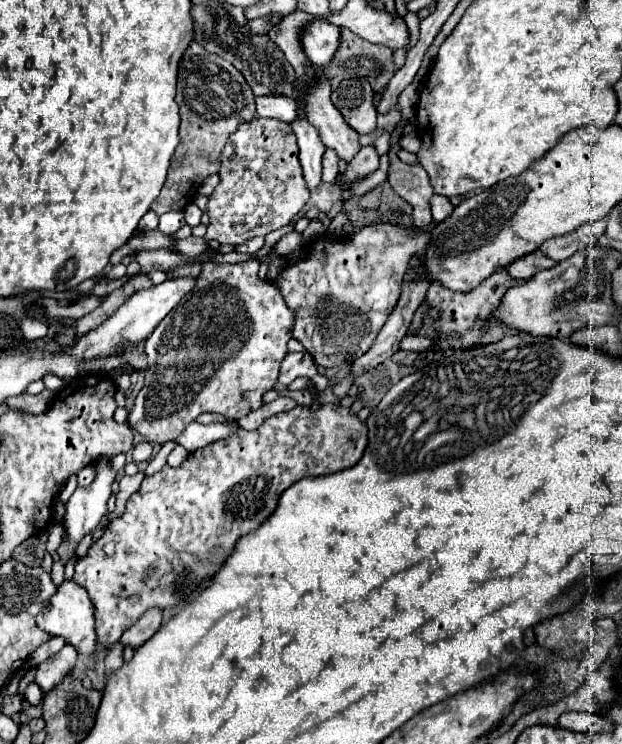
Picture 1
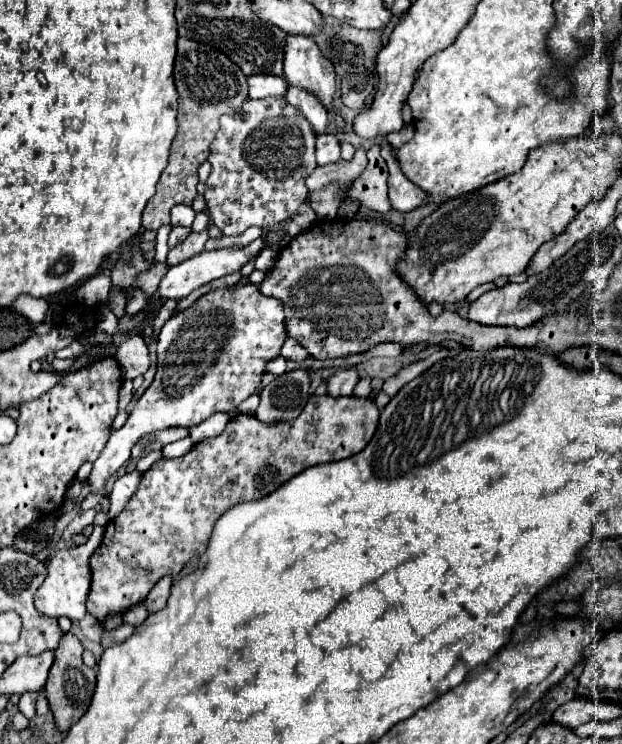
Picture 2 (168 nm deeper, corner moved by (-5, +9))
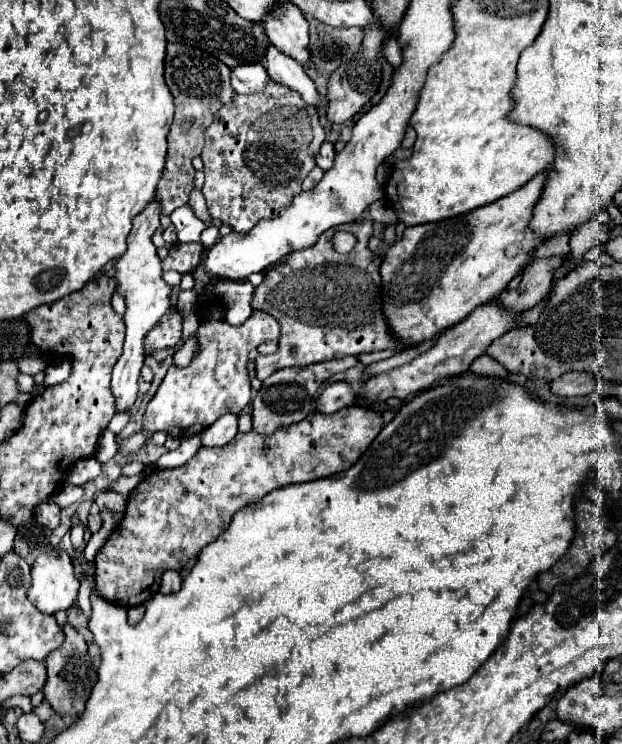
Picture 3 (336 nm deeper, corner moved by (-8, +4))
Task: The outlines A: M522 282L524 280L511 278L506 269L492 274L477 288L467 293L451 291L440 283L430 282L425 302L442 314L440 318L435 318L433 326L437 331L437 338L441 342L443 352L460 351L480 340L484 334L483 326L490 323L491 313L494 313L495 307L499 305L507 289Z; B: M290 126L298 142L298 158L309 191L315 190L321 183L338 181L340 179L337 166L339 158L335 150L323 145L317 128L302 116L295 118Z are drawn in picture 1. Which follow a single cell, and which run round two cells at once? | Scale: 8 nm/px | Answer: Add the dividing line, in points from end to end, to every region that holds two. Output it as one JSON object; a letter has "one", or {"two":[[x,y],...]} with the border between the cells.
{"A":"one","B":{"two":[[326,148],[321,156],[320,179],[322,182]]}}

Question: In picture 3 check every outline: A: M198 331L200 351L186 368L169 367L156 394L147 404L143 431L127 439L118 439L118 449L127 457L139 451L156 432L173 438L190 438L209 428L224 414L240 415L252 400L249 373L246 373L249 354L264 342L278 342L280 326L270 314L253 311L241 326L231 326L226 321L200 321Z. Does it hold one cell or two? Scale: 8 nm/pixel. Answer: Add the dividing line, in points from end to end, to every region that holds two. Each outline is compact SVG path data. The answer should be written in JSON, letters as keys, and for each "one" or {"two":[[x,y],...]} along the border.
{"A":"one"}

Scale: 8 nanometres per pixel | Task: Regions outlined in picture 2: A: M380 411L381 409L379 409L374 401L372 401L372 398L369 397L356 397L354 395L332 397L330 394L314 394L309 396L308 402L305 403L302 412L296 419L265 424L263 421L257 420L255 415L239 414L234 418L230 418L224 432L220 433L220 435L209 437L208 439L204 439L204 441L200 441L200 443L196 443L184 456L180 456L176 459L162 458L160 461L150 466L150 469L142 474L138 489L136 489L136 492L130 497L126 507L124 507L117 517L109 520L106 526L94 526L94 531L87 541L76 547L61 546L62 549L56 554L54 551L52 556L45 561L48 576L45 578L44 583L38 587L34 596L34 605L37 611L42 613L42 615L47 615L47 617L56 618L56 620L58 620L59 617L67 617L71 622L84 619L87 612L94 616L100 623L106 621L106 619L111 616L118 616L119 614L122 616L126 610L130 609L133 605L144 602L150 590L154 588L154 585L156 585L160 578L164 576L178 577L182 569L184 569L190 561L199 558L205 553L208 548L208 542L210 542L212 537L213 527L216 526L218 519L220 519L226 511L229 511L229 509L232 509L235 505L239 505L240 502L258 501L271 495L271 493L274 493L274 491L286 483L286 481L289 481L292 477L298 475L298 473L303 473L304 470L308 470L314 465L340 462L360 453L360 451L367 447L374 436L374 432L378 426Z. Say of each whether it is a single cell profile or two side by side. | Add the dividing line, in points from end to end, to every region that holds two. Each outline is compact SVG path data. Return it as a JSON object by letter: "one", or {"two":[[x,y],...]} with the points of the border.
{"A":{"two":[[105,526],[100,543],[88,559],[90,586],[85,603],[87,611]]}}

